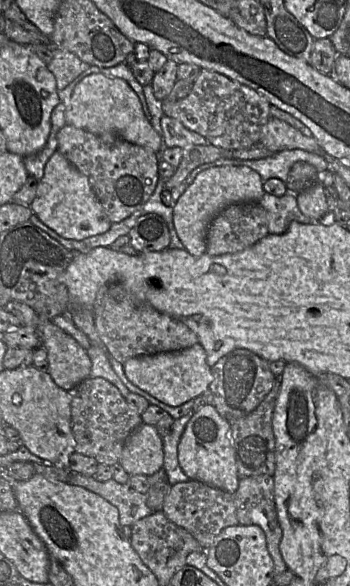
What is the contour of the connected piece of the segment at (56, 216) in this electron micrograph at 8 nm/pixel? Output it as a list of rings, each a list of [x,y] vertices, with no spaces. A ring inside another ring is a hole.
[[[59,151],[47,161],[36,197],[29,207],[44,224],[66,239],[84,240],[107,232],[112,225],[87,177],[76,170]]]

